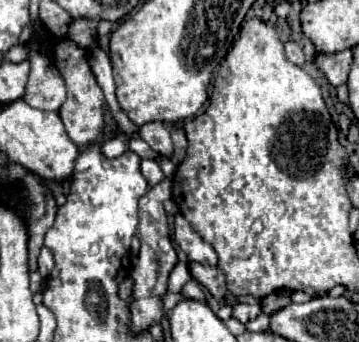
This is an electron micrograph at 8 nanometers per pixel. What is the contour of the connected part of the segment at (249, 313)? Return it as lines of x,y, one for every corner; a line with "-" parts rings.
236,303
232,307
232,317
238,319
240,323
246,323
250,319
254,319
260,313
260,305
248,305
248,303

